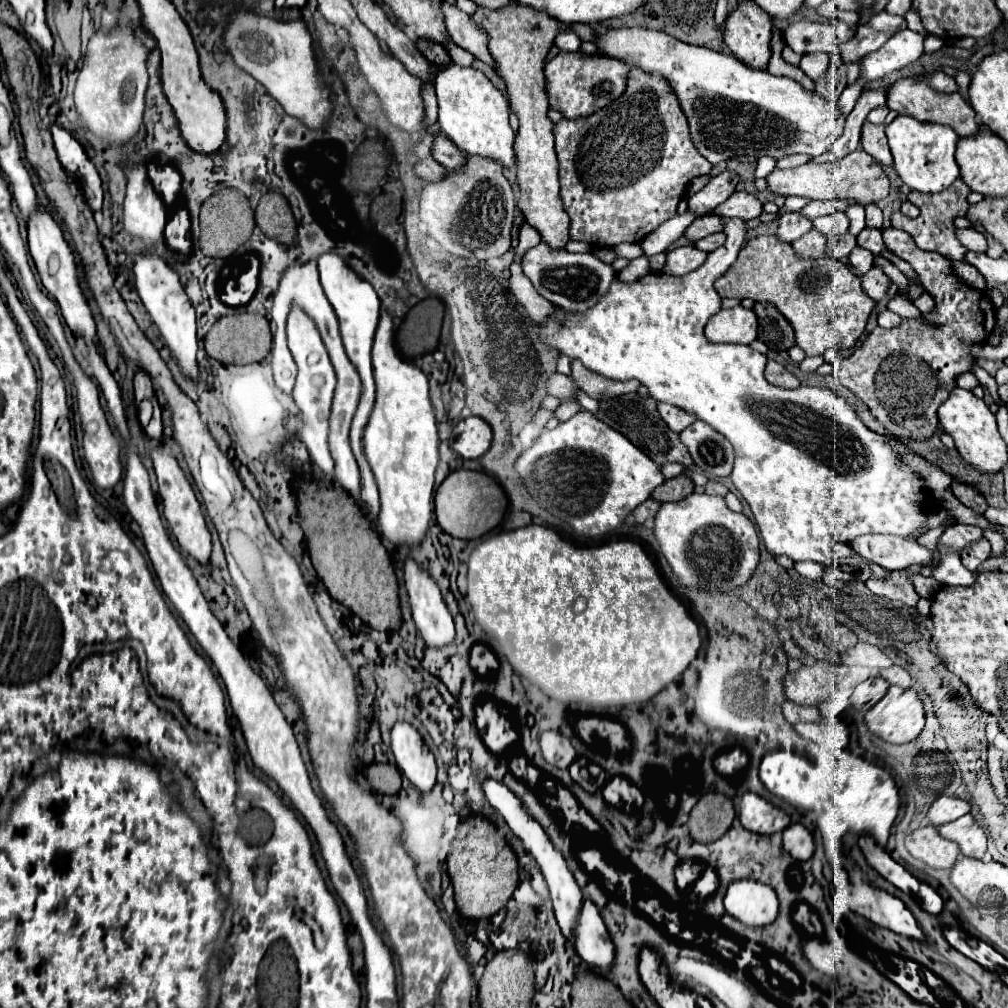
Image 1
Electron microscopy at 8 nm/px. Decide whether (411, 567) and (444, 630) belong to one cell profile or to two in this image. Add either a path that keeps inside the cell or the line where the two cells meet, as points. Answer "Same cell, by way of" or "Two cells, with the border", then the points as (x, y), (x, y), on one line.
Same cell, by way of (441, 616)

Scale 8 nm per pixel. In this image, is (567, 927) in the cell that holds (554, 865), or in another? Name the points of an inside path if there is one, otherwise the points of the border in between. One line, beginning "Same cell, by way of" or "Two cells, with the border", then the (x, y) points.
Same cell, by way of (563, 902)

